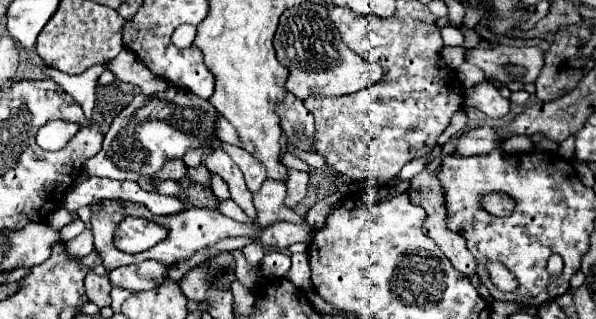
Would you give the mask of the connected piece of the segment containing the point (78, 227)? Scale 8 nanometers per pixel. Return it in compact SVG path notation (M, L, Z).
M75 219L71 225L67 225L67 227L61 229L61 237L63 237L63 241L69 241L69 239L77 237L83 229L85 229L85 227L83 227L83 221L81 221L81 219Z

